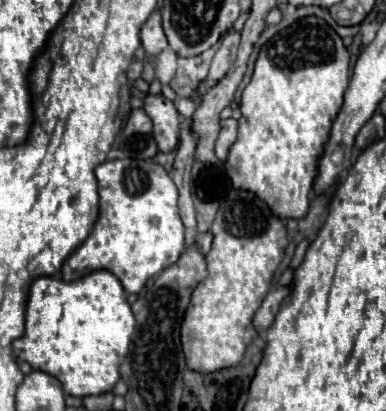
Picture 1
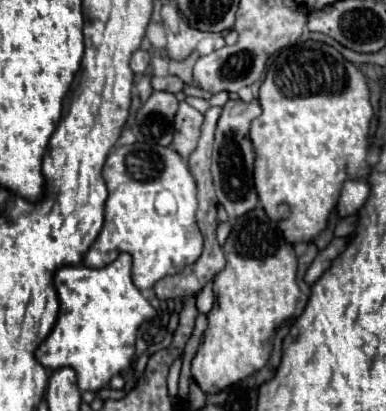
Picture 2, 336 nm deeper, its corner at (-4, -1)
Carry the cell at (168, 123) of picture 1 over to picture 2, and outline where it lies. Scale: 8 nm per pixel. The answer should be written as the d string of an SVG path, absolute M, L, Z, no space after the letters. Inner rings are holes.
M179 103L179 113L175 117L173 147L181 157L187 159L197 147L201 125L203 125L203 115L189 103Z

